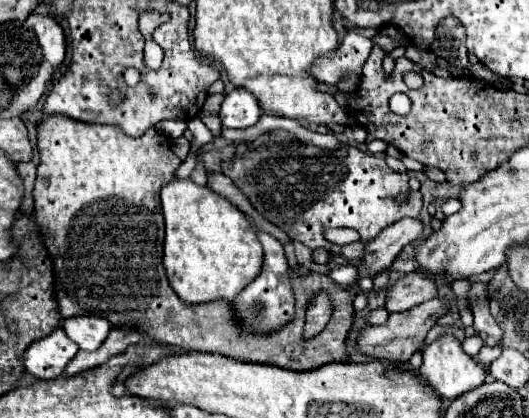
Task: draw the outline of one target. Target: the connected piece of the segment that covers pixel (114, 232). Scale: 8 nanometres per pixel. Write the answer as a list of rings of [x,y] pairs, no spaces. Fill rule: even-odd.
[[[45,115],[39,131],[41,165],[37,169],[37,181],[33,189],[35,197],[35,221],[41,227],[43,243],[49,249],[55,269],[55,293],[59,311],[63,317],[73,315],[101,315],[111,325],[123,325],[131,321],[147,339],[159,339],[175,349],[207,351],[227,357],[235,357],[251,363],[267,363],[291,371],[317,369],[327,363],[345,361],[345,337],[353,323],[353,295],[339,289],[327,275],[309,273],[293,279],[293,291],[297,299],[297,315],[281,331],[271,335],[247,335],[247,331],[233,321],[229,303],[211,301],[201,305],[185,305],[169,287],[163,267],[163,213],[159,191],[167,185],[181,159],[171,151],[169,137],[149,127],[141,137],[129,137],[123,129],[113,125],[87,125],[63,115]],[[317,291],[327,291],[333,301],[333,315],[321,335],[305,341],[305,309],[309,297]]]

